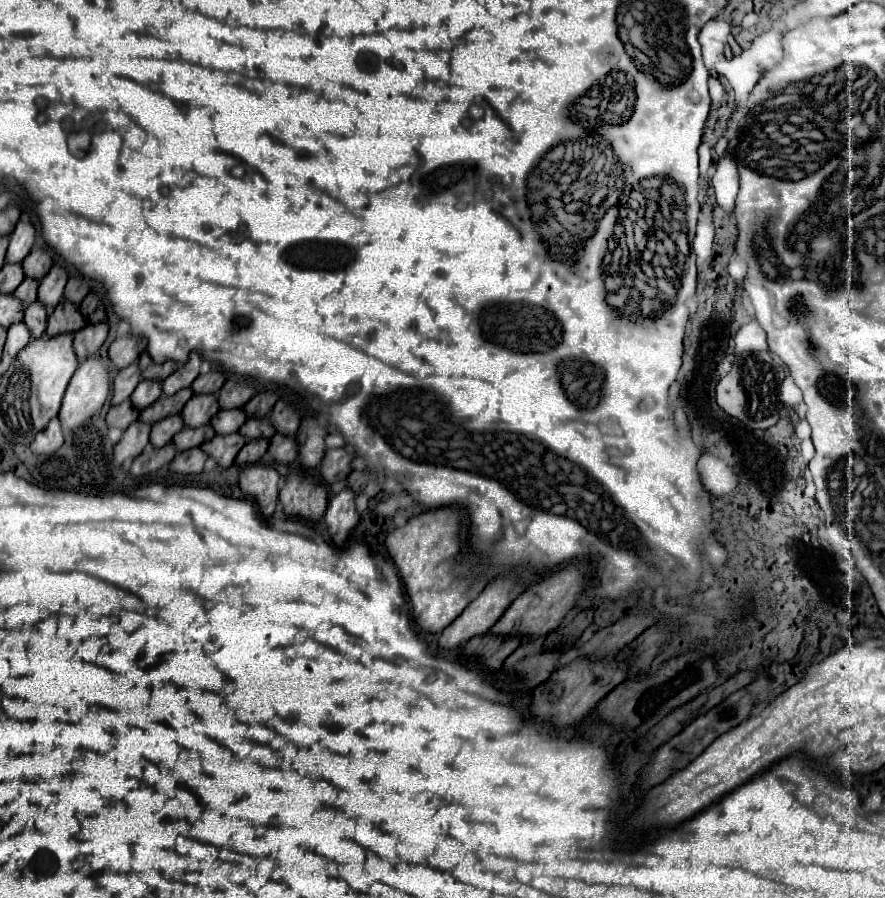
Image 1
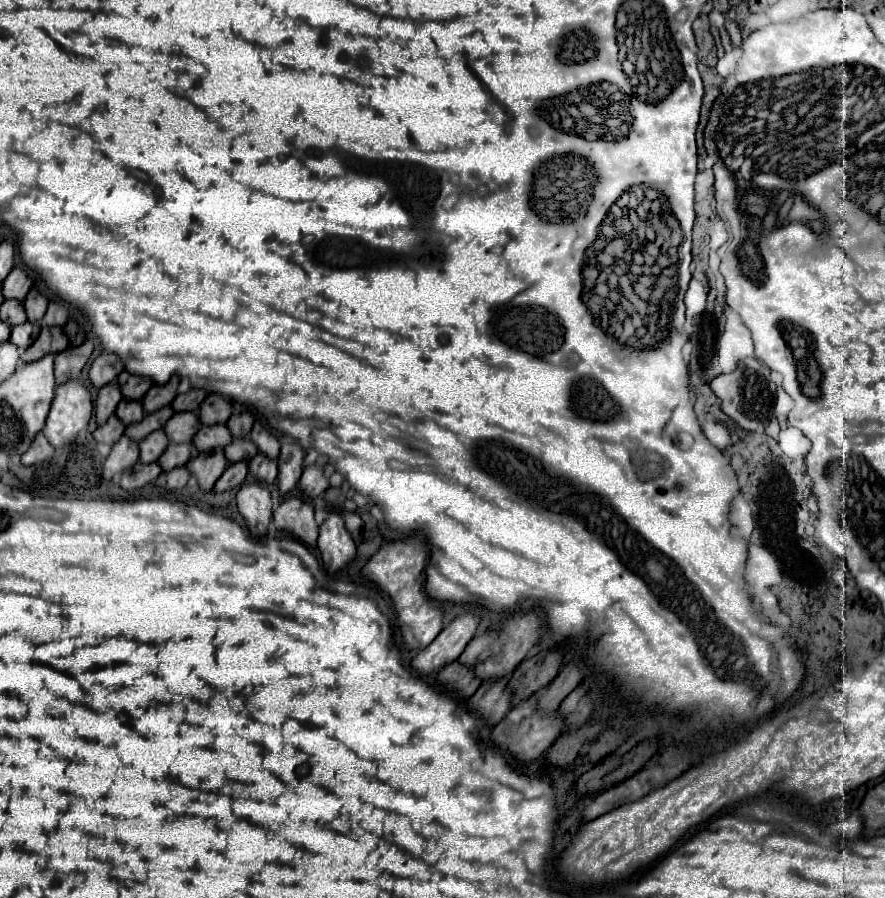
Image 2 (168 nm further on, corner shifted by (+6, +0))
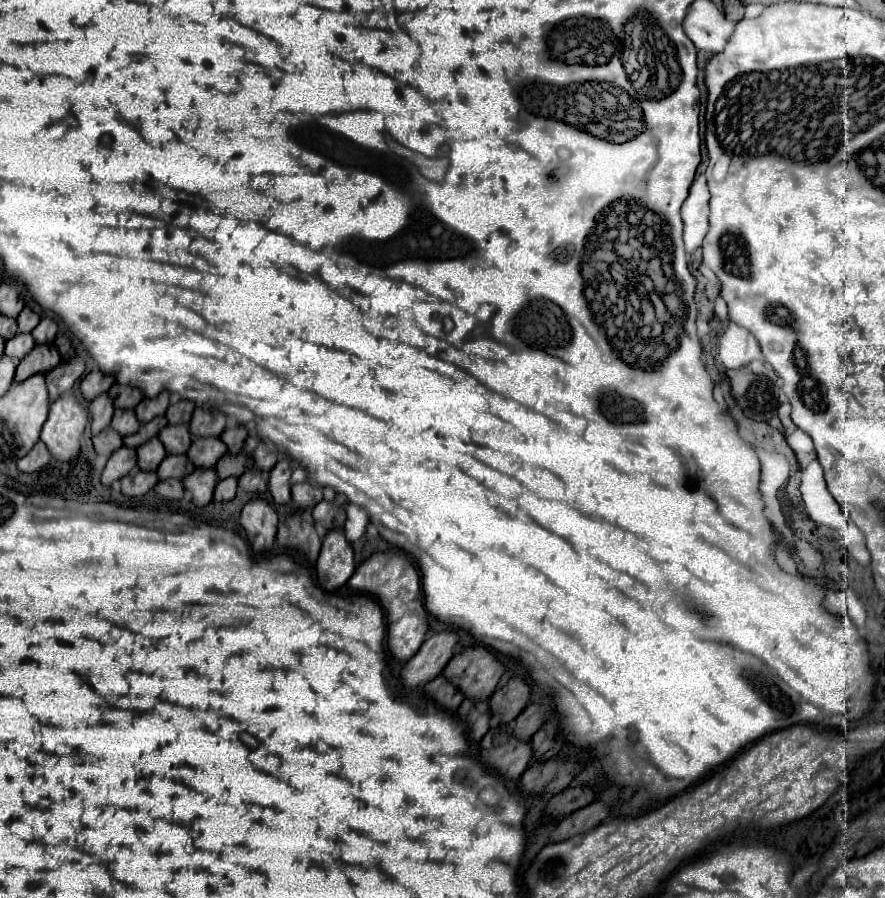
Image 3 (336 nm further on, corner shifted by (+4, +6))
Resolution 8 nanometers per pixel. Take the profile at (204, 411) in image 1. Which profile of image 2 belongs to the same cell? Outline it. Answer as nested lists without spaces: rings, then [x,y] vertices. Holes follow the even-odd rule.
[[[180,412],[166,422],[164,432],[172,442],[184,444],[184,442],[192,442],[198,428],[200,428],[200,420],[194,412]]]

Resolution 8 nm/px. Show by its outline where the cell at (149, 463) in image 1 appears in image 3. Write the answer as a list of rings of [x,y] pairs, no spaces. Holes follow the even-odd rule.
[[[136,470],[128,476],[124,476],[122,480],[122,492],[126,496],[142,496],[146,494],[150,488],[156,486],[158,482],[158,474],[156,472],[144,472],[144,470]]]

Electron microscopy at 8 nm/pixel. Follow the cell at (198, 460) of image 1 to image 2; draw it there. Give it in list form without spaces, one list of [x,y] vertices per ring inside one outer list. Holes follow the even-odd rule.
[[[174,468],[172,472],[162,472],[158,476],[156,484],[166,490],[178,490],[178,488],[186,486],[188,478],[190,478],[190,472],[186,472],[186,468]]]

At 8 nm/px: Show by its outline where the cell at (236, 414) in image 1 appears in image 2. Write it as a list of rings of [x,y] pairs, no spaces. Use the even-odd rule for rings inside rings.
[[[224,424],[216,426],[202,426],[194,436],[194,446],[198,452],[212,452],[216,448],[226,448],[232,442],[232,436]]]

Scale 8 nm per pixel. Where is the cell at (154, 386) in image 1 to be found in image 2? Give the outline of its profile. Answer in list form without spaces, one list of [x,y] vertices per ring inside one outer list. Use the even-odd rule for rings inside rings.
[[[122,400],[122,404],[118,404],[118,408],[116,408],[116,416],[124,426],[130,426],[130,424],[136,424],[138,420],[142,420],[144,410],[142,410],[140,402],[136,402],[136,400]]]

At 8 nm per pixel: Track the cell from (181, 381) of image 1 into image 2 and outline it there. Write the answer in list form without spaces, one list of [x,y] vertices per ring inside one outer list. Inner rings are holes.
[[[172,376],[170,382],[162,384],[162,386],[152,386],[146,396],[142,398],[142,406],[144,406],[144,412],[150,414],[150,412],[156,412],[158,408],[164,408],[168,406],[174,396],[176,396],[176,388],[178,388],[178,376]]]

